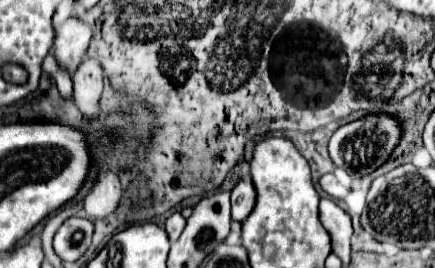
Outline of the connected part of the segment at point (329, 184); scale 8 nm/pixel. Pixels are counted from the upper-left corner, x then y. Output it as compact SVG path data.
M326 173L326 175L322 175L318 183L320 183L322 191L328 193L332 199L344 199L344 197L348 195L348 189L342 187L342 185L336 181L334 173Z

